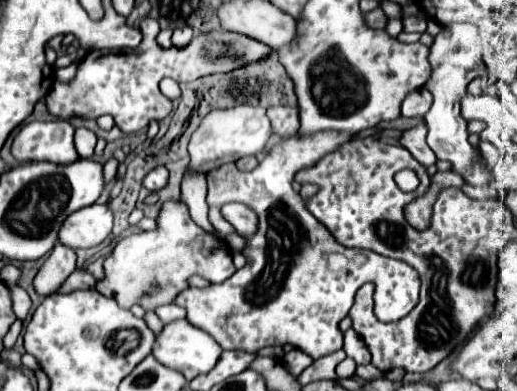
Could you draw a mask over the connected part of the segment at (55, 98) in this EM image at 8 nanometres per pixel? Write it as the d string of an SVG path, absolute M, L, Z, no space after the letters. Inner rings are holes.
M146 16L142 18L140 28L144 28L144 40L132 52L112 51L102 54L100 58L82 58L76 76L70 82L56 80L46 96L48 112L62 120L98 118L102 114L110 114L124 134L136 134L142 128L148 128L150 120L160 122L172 112L172 106L168 106L168 100L162 100L162 92L158 88L158 82L162 78L192 82L202 76L232 72L236 68L262 62L272 56L272 48L236 32L210 32L192 38L192 42L184 48L160 48L156 42L156 36L160 32L156 20ZM224 46L234 48L230 52L224 52Z

